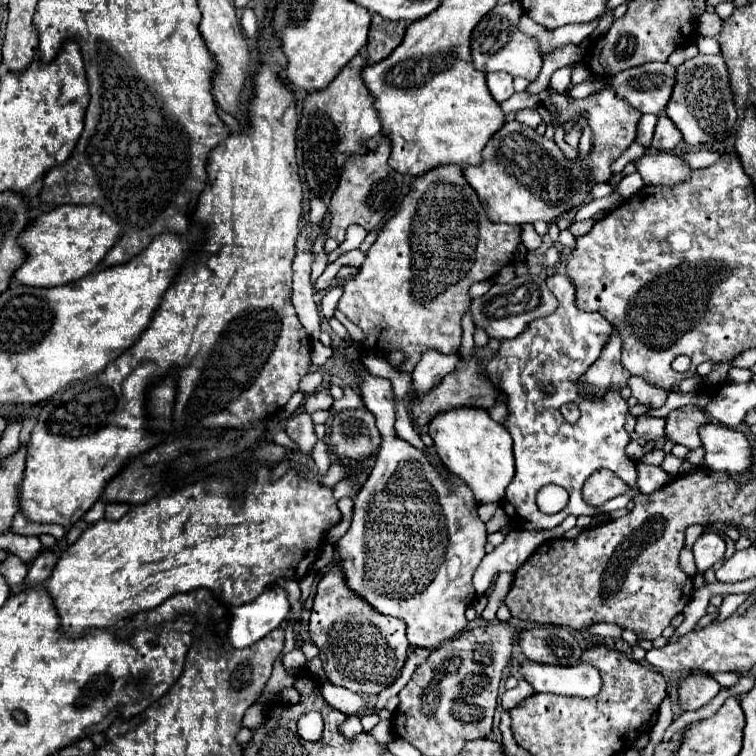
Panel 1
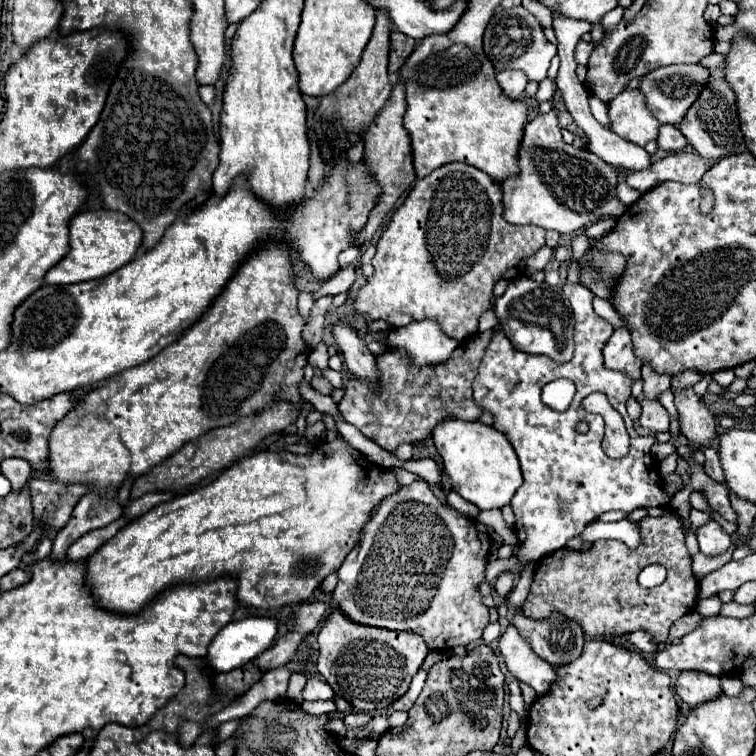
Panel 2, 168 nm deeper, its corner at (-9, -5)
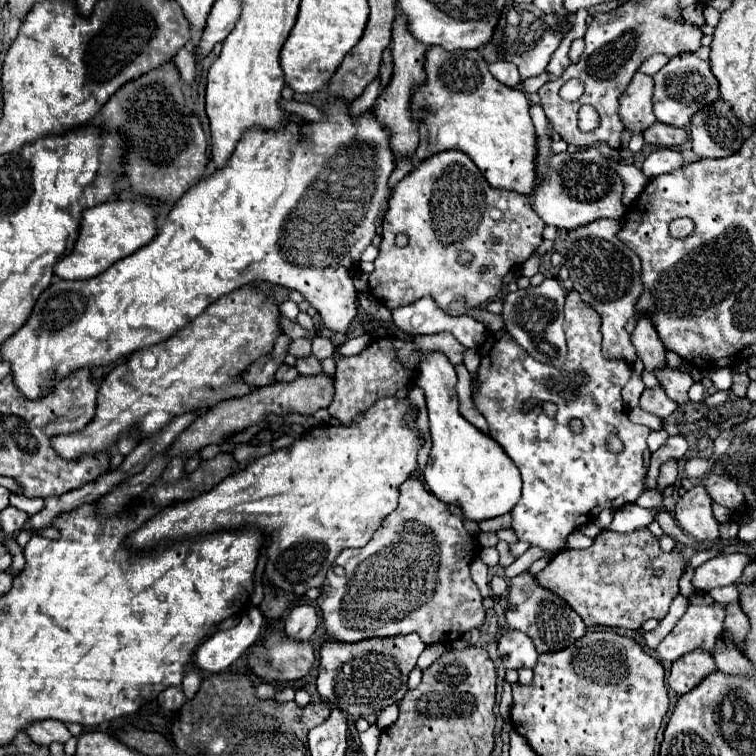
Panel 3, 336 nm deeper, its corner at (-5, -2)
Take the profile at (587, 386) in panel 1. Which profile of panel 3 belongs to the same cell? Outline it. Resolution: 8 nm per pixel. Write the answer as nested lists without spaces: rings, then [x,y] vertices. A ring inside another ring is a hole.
[[[598,219],[584,227],[578,227],[566,237],[566,261],[564,265],[570,271],[570,281],[574,289],[590,303],[602,317],[602,355],[606,359],[622,359],[626,363],[636,361],[636,349],[626,333],[624,325],[634,317],[634,305],[642,293],[640,281],[640,259],[624,243],[616,239],[620,221],[616,219]]]

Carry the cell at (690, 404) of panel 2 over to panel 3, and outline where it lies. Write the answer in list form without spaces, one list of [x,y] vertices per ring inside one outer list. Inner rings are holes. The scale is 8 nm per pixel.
[[[662,367],[662,369],[656,371],[656,377],[658,377],[660,385],[664,387],[666,395],[668,395],[672,401],[676,401],[680,407],[690,401],[690,399],[688,399],[688,389],[692,387],[694,379],[692,379],[688,373]]]

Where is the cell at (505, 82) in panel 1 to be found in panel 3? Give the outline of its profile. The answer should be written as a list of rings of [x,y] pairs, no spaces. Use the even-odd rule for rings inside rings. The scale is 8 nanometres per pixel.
[[[498,61],[498,63],[490,63],[490,73],[504,85],[508,87],[518,87],[520,85],[520,73],[516,69],[514,63],[508,61]]]

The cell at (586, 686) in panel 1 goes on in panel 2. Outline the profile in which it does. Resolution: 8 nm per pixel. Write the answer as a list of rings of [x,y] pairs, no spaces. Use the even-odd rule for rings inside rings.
[[[508,626],[498,640],[498,650],[506,662],[506,668],[520,682],[530,684],[538,696],[546,694],[556,680],[554,666],[534,654],[530,644],[520,636],[516,626]]]

